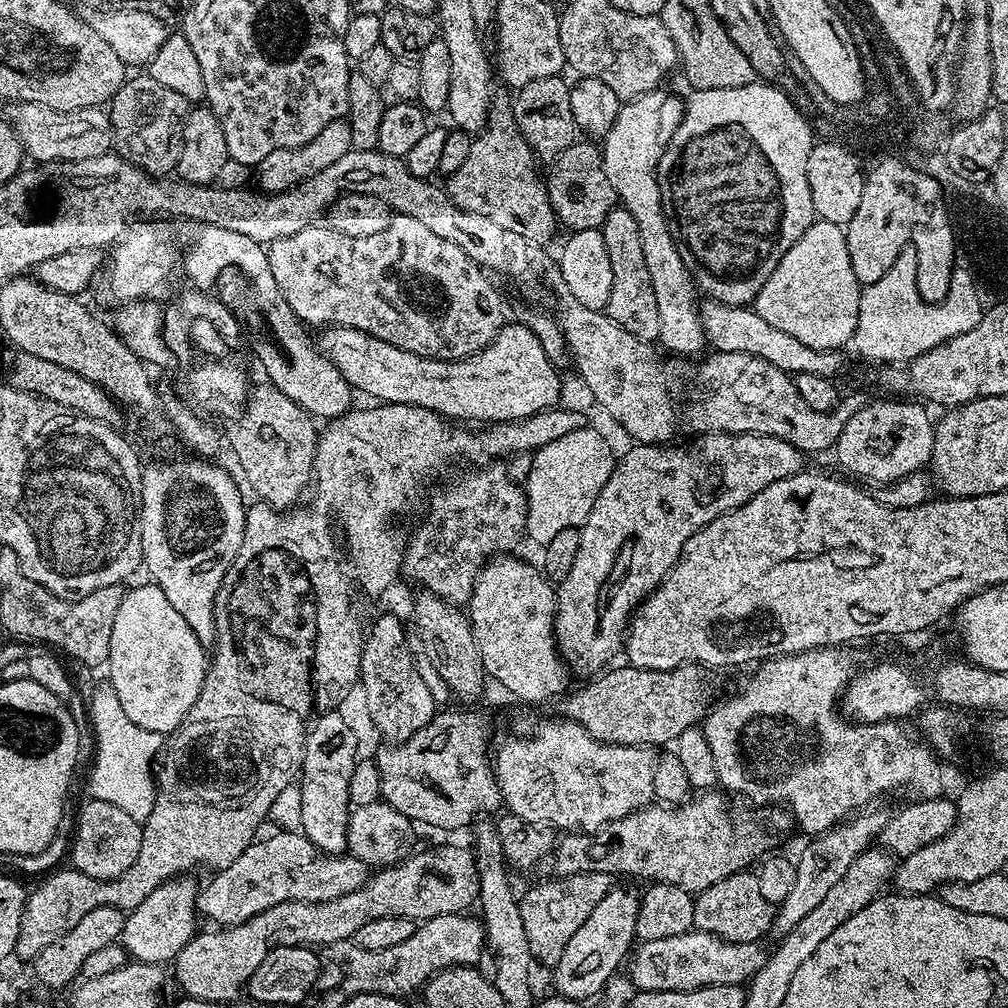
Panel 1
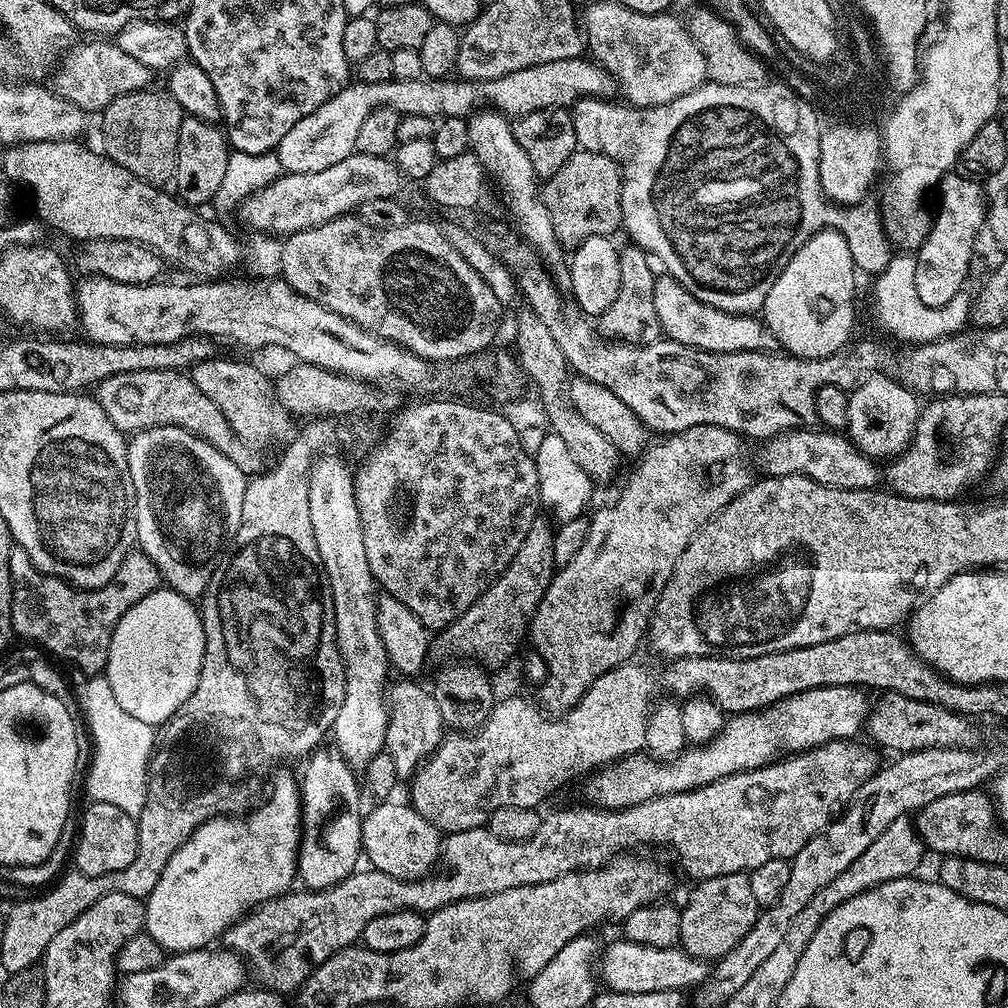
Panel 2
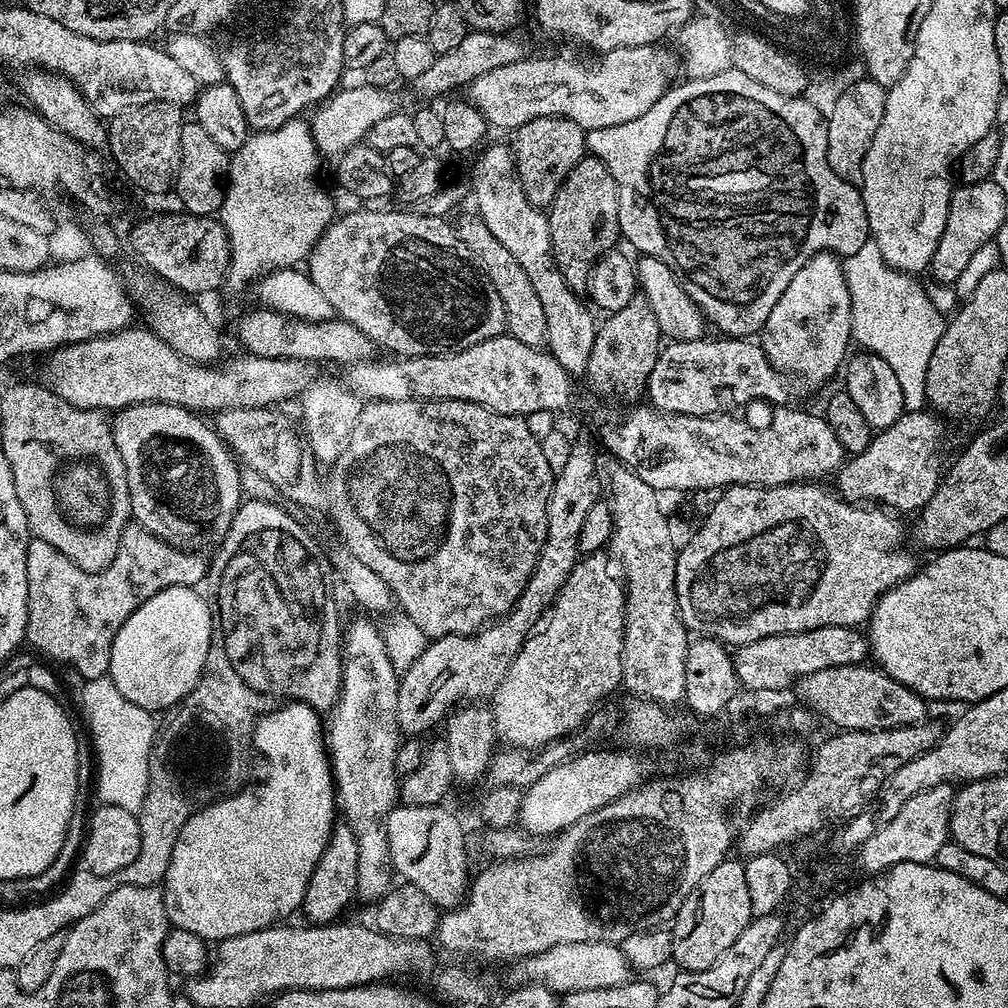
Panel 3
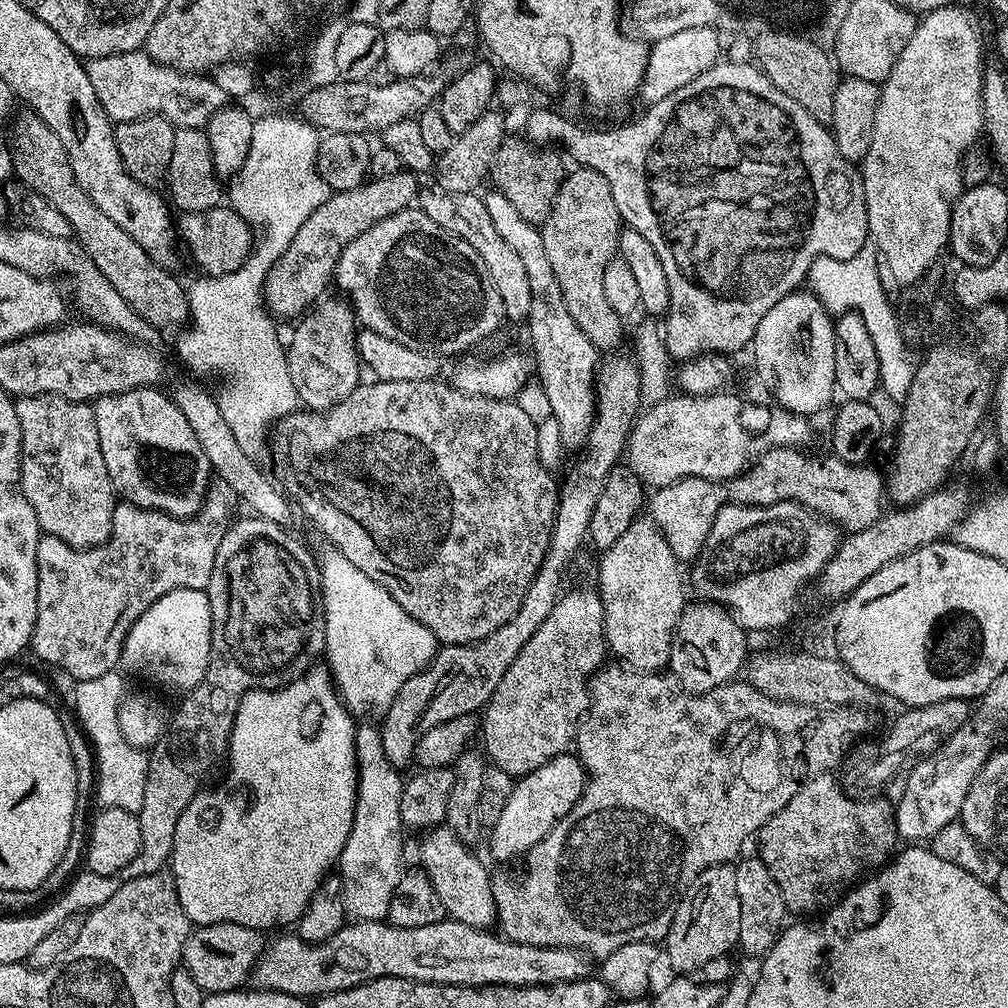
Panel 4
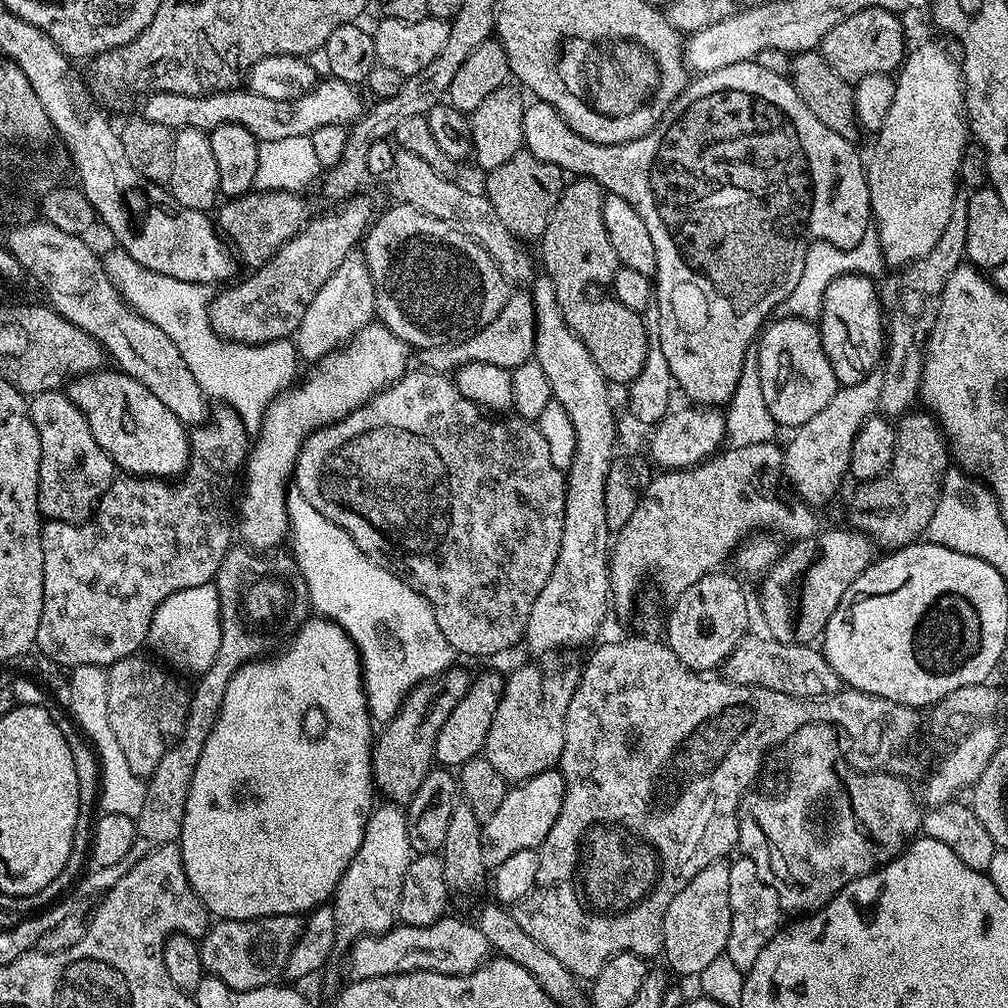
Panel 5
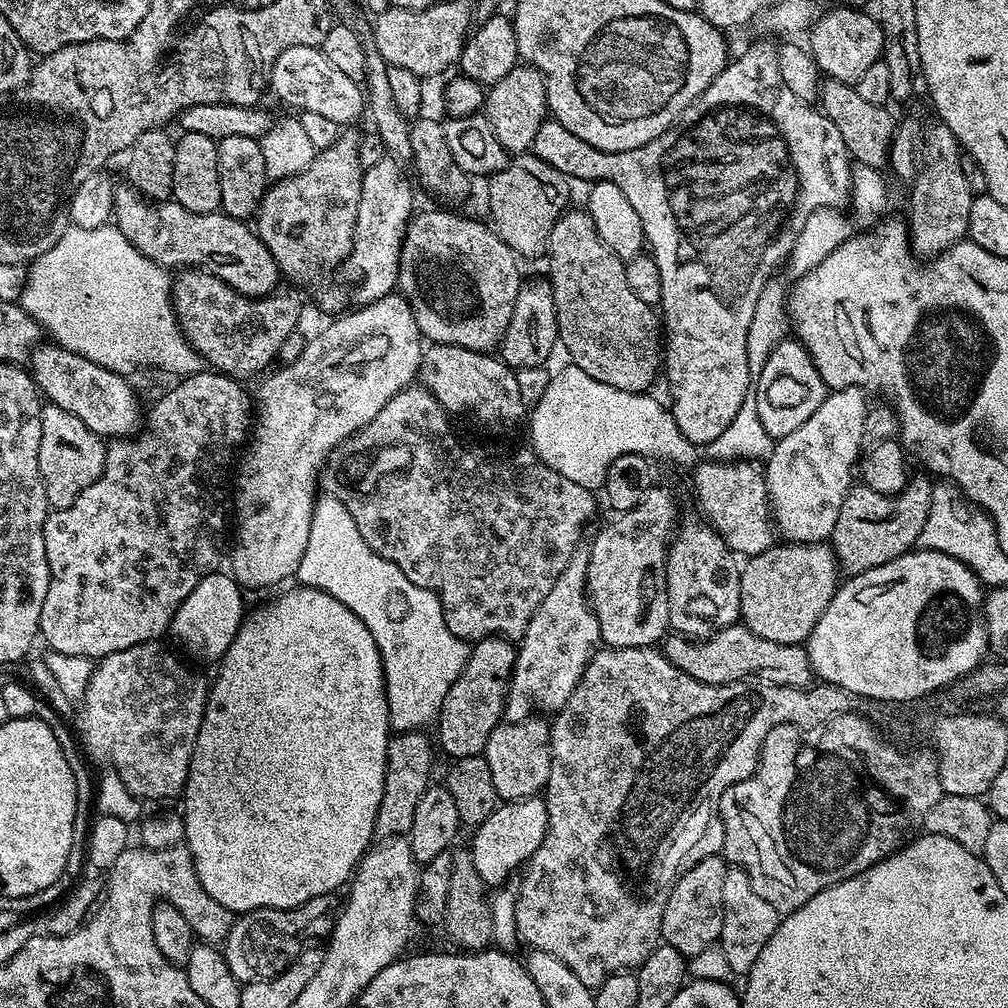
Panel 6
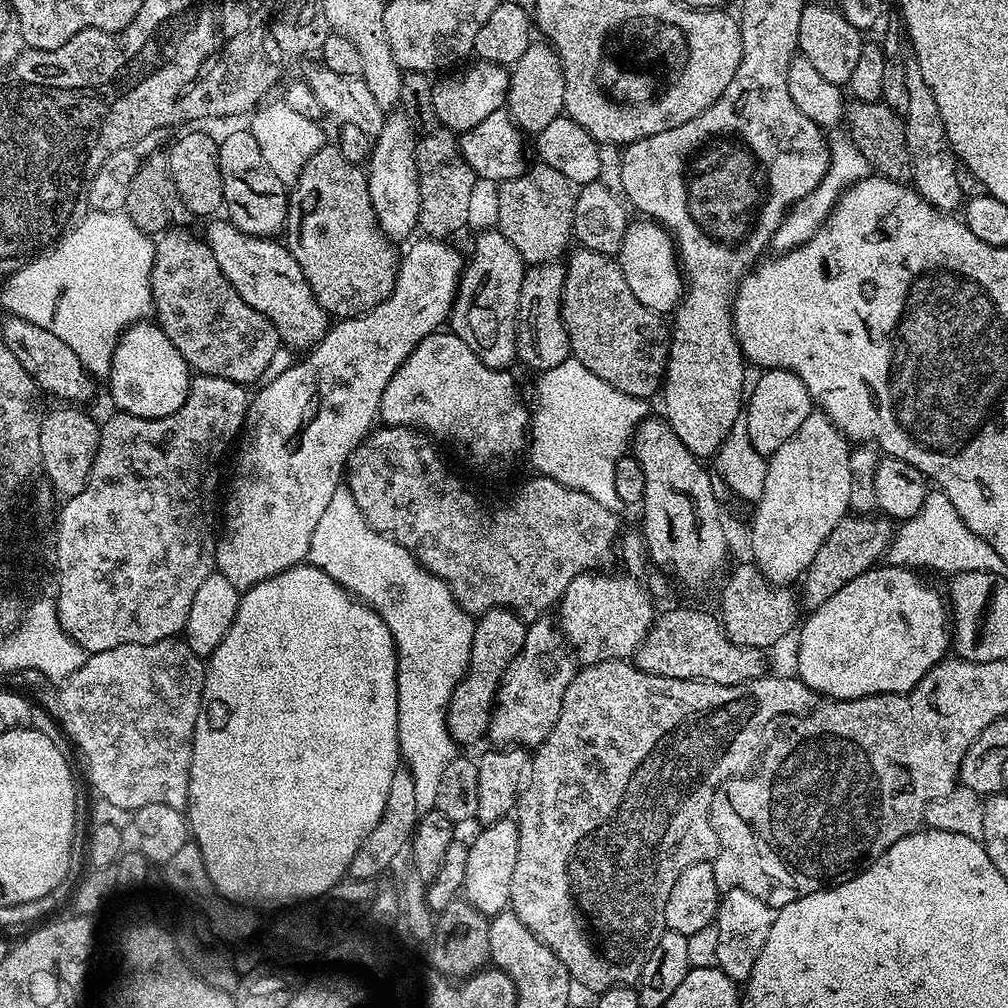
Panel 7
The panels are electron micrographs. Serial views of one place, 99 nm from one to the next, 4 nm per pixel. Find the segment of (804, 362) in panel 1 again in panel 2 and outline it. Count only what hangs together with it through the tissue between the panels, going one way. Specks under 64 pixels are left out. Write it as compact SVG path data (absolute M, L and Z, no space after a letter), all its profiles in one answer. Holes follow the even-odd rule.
M667 274L657 275L654 282L654 310L658 314L661 333L667 339L678 342L682 346L690 346L707 352L730 354L731 352L770 352L780 348L778 338L759 315L743 316L737 312L718 310L690 294L682 282Z

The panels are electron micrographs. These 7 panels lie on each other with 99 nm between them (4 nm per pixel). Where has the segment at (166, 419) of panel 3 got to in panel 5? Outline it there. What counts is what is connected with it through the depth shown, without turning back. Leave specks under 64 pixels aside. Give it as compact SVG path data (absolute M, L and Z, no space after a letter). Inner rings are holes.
M101 370L89 372L86 376L77 376L67 385L66 395L86 418L90 426L90 434L94 434L94 442L102 446L112 463L121 473L141 478L176 478L187 468L190 459L190 432L189 429L142 382L130 378L119 370Z

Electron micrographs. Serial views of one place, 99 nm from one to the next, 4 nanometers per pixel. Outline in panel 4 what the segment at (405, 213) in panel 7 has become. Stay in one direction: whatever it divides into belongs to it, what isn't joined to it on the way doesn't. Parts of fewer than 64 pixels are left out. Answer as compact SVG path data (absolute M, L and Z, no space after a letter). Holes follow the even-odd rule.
M325 299L317 303L295 325L296 333L286 344L290 382L294 382L299 403L313 412L327 412L329 408L335 408L362 383L360 354L356 350L356 313L347 299L339 299Z

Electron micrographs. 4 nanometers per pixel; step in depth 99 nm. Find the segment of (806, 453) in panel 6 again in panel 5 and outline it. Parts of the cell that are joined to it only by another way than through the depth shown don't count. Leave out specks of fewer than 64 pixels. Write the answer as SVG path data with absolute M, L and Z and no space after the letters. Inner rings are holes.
M877 370L862 382L837 387L834 398L830 398L814 418L791 433L792 441L784 448L784 475L791 491L805 504L828 504L835 498L844 476L846 480L849 475L850 446L854 446L860 427L877 411L883 377L883 371Z

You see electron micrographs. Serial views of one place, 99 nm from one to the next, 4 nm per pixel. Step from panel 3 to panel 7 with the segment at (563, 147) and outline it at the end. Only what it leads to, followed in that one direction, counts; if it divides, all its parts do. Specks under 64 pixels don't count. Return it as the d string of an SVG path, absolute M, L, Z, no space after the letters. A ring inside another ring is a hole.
M539 162L525 167L518 178L503 181L498 188L498 220L495 227L522 254L525 265L547 264L565 255L564 247L573 239L576 192L554 166Z

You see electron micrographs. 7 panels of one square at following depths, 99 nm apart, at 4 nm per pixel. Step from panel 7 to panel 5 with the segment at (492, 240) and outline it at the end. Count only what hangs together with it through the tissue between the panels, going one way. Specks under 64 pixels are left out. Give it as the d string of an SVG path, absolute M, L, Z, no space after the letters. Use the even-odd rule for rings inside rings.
M396 202L393 208L388 208L383 212L384 209L375 217L374 223L362 242L362 248L364 247L362 255L372 275L374 290L376 291L376 316L379 323L389 328L405 344L419 350L462 342L466 338L470 338L478 330L482 330L482 326L486 326L496 317L502 310L502 306L508 301L510 287L508 288L507 282L504 281L507 280L505 273L501 272L498 265L494 262L494 258L490 258L490 254L486 254L486 250L482 250L480 243L467 236L465 232L461 232L459 228L454 228L450 222L442 222L438 218L434 218L425 212L420 212L414 206L403 202Z

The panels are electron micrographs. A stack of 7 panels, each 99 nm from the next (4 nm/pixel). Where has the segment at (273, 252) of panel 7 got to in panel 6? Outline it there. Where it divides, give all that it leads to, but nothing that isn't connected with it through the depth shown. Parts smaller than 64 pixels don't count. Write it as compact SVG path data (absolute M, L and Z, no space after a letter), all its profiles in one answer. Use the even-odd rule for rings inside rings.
M117 187L112 194L114 224L143 256L169 270L202 268L243 296L264 298L277 291L282 280L280 268L245 221L227 216L223 210L194 214L175 202L155 204L145 200L135 188L123 187Z

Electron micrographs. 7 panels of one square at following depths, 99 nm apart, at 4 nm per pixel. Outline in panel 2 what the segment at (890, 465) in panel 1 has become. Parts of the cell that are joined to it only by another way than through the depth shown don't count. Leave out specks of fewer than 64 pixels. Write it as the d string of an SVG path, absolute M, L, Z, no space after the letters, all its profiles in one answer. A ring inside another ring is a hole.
M883 374L863 377L848 392L848 439L863 456L871 456L877 462L899 456L912 442L918 415L916 400L918 401L917 393L911 392L905 384L893 377Z

